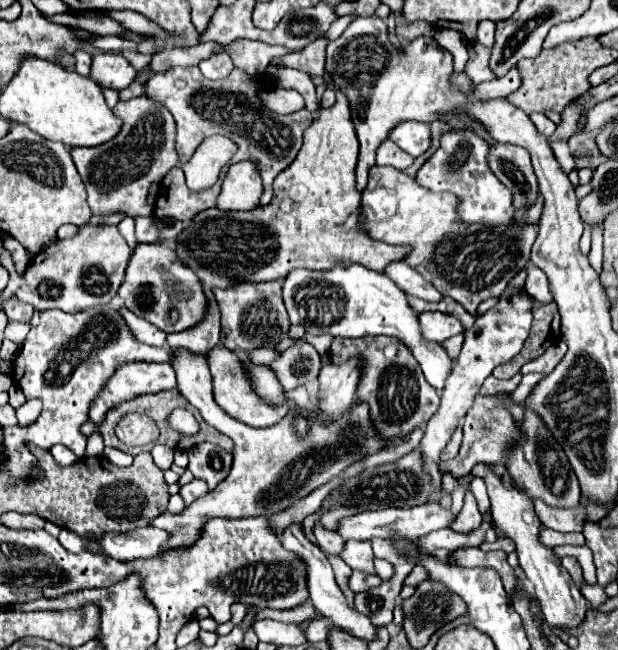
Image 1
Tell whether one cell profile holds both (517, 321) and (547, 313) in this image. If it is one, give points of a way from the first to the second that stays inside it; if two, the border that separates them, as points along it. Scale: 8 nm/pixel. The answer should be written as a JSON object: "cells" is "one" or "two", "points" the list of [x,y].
{"cells":"two","points":[[510,360],[520,353],[524,342],[527,341],[533,320],[530,298]]}

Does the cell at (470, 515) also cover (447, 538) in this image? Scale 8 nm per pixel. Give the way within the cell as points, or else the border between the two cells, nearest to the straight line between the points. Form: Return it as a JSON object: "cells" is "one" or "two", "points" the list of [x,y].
{"cells":"two","points":[[451,527],[455,531],[463,533],[468,533],[472,530],[475,530],[476,528],[480,528],[480,524],[482,524],[482,513]]}

